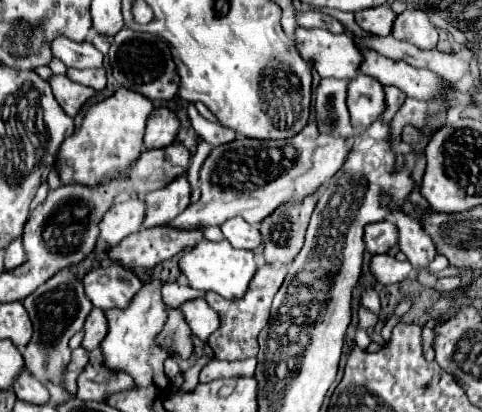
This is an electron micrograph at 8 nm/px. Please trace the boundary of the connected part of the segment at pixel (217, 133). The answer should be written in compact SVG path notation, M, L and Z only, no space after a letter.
M189 104L189 118L191 118L193 130L211 146L221 146L221 144L227 144L235 138L235 132L231 128L223 128L219 122L205 120L193 104Z

